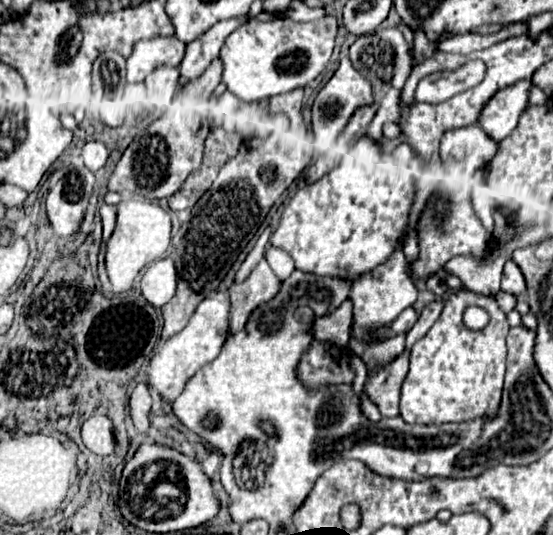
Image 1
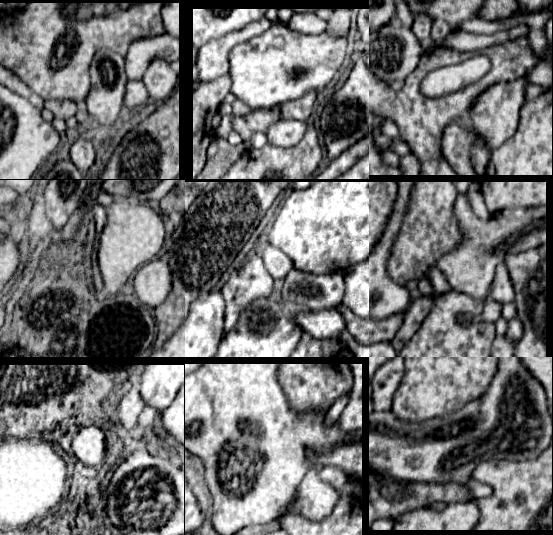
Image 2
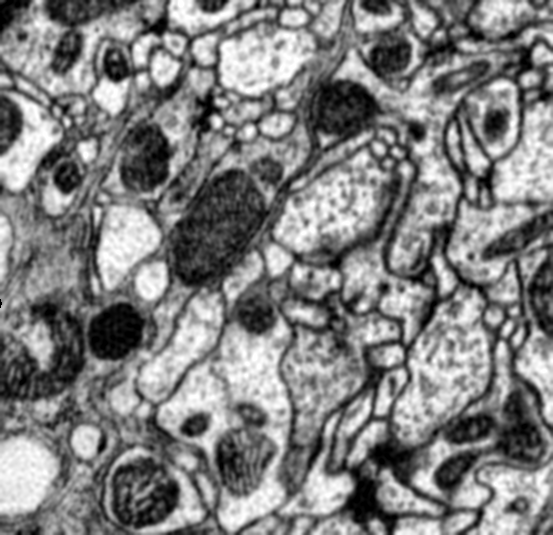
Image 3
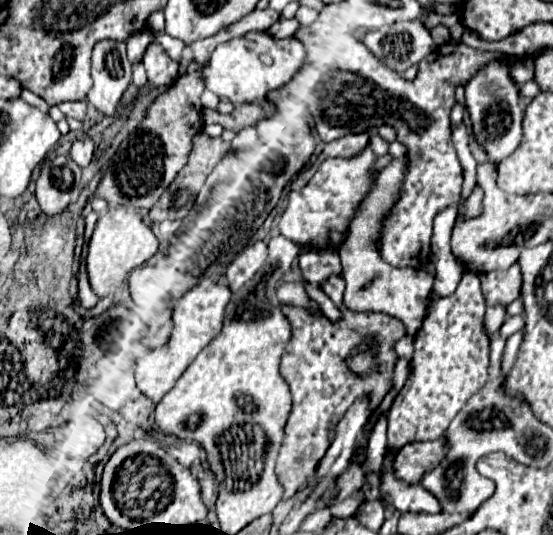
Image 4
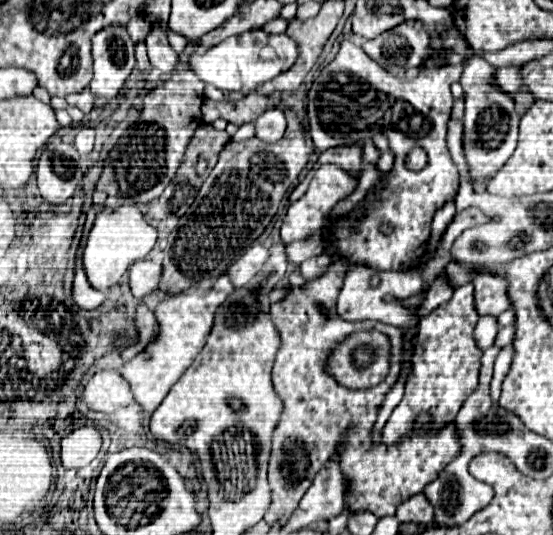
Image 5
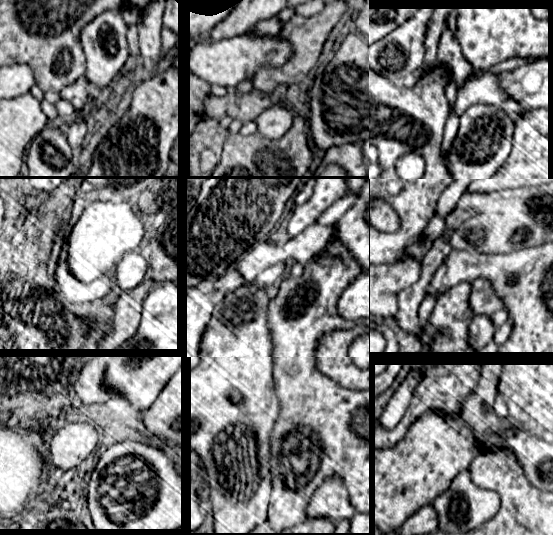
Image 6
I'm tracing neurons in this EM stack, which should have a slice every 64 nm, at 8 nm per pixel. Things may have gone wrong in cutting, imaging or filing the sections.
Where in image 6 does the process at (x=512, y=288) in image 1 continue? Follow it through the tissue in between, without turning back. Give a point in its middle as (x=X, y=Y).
(x=484, y=301)

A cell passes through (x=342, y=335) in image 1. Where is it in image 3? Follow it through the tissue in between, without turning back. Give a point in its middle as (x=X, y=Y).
(x=317, y=317)

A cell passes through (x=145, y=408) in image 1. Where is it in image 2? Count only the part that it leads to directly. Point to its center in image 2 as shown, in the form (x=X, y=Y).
(x=130, y=407)

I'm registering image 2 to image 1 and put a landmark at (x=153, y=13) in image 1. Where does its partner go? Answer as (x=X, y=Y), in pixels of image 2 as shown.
(x=151, y=16)

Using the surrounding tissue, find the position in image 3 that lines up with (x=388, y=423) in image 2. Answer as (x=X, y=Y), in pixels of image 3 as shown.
(x=390, y=429)

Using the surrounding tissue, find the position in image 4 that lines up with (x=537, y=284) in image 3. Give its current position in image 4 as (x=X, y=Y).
(x=540, y=278)

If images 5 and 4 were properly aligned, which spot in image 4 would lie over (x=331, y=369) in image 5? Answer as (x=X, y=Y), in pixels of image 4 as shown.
(x=334, y=363)

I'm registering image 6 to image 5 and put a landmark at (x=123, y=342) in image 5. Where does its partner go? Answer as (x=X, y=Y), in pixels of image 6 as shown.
(x=115, y=334)

